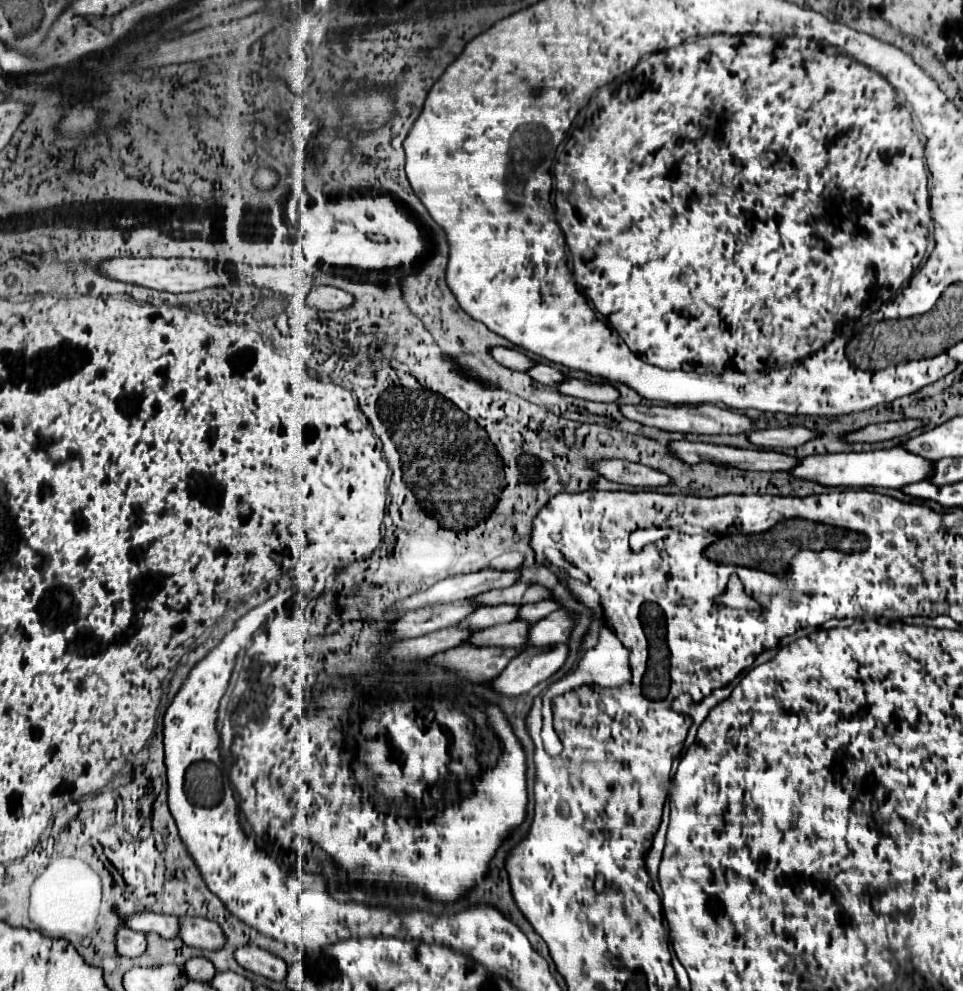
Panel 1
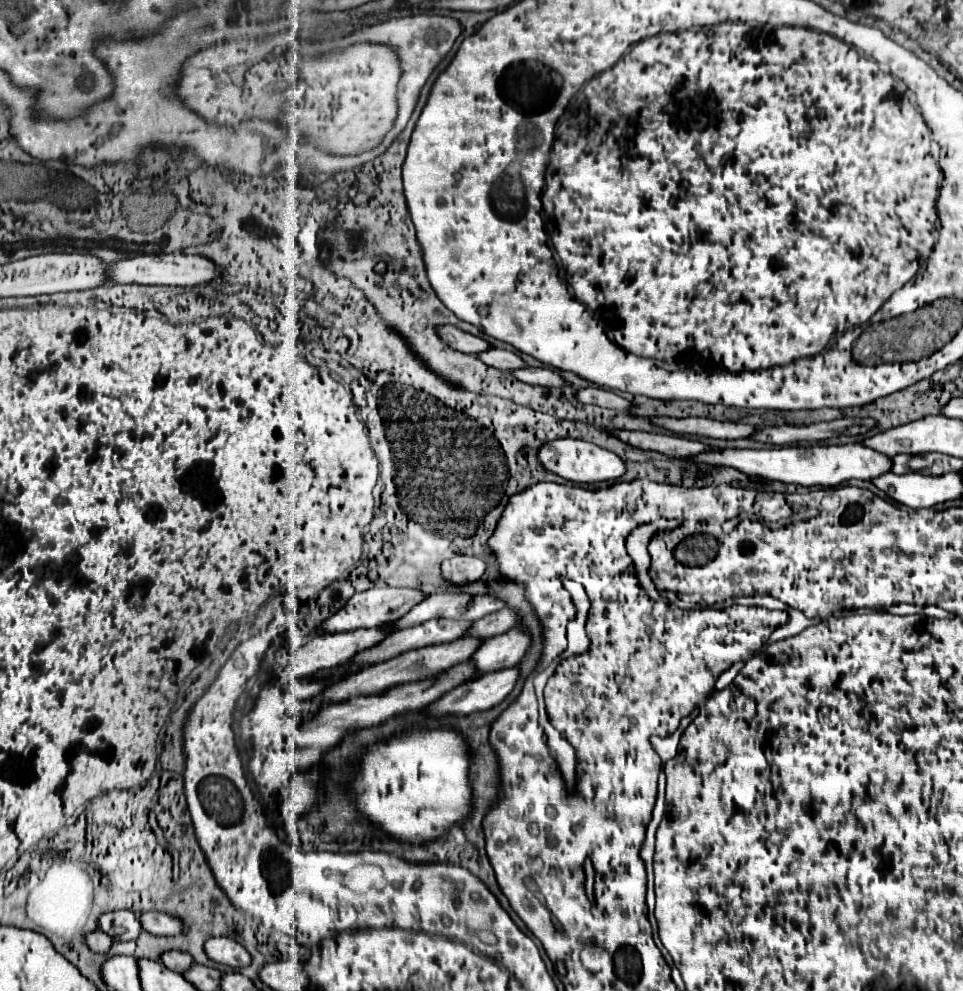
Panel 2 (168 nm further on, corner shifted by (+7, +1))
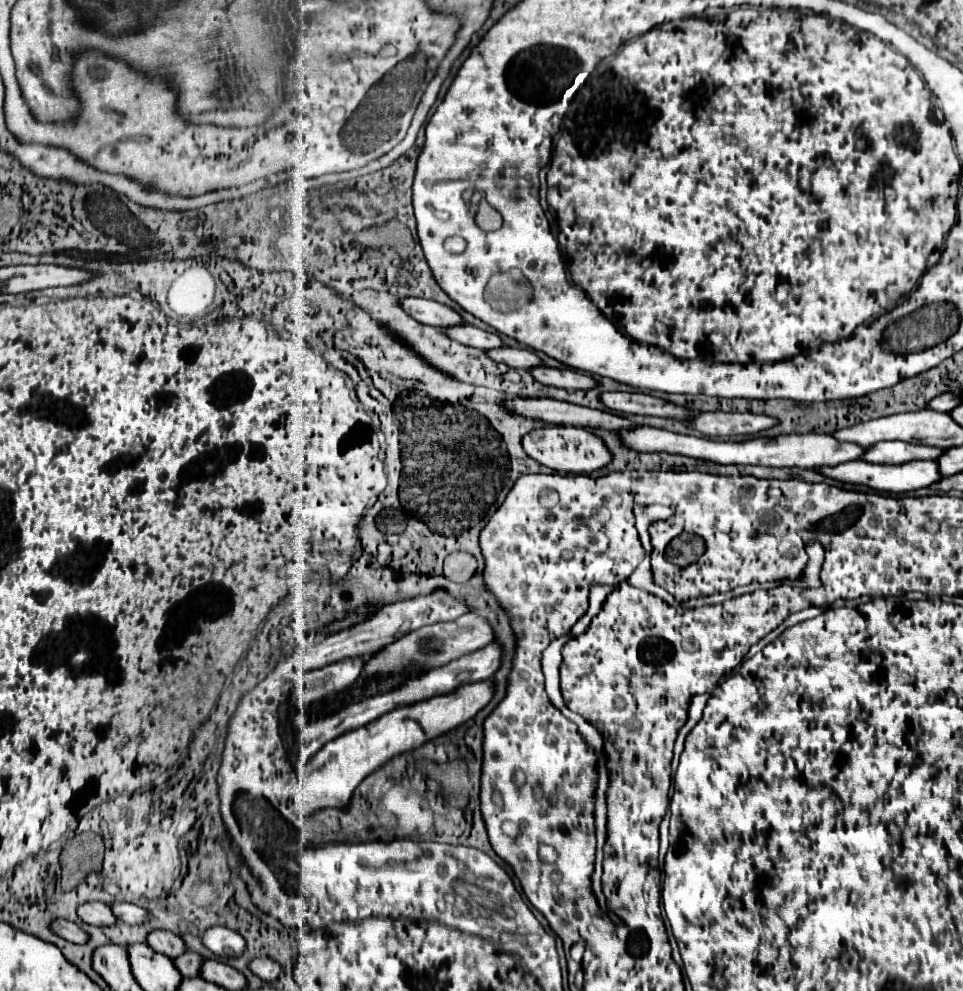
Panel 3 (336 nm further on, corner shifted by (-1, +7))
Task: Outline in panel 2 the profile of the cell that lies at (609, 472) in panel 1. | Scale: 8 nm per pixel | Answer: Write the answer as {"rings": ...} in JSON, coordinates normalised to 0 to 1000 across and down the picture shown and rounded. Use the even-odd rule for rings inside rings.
{"rings":[[[579,442],[573,446],[567,446],[559,454],[559,464],[561,468],[569,474],[579,478],[586,484],[592,486],[602,486],[602,488],[613,488],[613,486],[625,486],[625,484],[638,484],[644,482],[650,476],[650,470],[646,468],[644,460],[640,460],[633,454],[627,454],[615,446],[609,444],[598,444],[598,442]]]}

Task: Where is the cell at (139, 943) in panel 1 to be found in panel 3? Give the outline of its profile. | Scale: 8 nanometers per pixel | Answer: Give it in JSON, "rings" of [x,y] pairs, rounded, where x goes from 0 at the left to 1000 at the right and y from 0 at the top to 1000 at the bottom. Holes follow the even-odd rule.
{"rings":[[[56,928],[54,936],[69,949],[77,951],[77,953],[89,953],[89,947],[93,947],[81,932],[71,930],[71,928]]]}

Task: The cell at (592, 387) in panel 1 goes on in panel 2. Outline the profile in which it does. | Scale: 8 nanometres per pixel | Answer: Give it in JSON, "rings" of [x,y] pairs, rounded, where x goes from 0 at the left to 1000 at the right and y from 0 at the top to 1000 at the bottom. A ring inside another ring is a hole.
{"rings":[[[546,369],[546,371],[532,373],[532,377],[542,385],[559,387],[559,390],[584,390],[586,387],[586,383],[569,371],[550,371],[550,369]]]}

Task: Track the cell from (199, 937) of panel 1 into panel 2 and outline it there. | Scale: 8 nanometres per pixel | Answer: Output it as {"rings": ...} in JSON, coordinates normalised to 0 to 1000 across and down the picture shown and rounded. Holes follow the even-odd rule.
{"rings":[[[145,920],[143,922],[143,930],[147,934],[150,940],[156,940],[156,942],[168,942],[168,945],[183,945],[185,940],[191,938],[191,932],[189,928],[185,926],[179,926],[170,920]]]}

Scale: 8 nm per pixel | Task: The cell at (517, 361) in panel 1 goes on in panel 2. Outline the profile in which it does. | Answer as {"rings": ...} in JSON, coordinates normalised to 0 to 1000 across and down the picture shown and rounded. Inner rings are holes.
{"rings":[[[457,327],[455,329],[455,339],[459,341],[459,345],[467,347],[467,351],[484,355],[484,357],[496,357],[501,353],[507,353],[509,347],[496,339],[490,339],[469,327]]]}

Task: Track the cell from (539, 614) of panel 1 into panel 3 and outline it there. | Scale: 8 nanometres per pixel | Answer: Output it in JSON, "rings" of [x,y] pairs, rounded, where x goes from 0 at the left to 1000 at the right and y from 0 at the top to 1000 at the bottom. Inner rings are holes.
{"rings":[[[482,620],[478,622],[476,626],[469,626],[469,628],[455,628],[451,632],[440,632],[440,634],[434,634],[426,640],[422,640],[420,644],[415,644],[413,648],[397,654],[380,672],[378,672],[378,678],[376,678],[376,684],[388,680],[388,678],[405,678],[405,680],[411,680],[415,676],[426,676],[428,672],[442,672],[444,676],[447,674],[453,674],[453,672],[461,672],[482,660],[488,660],[505,650],[509,650],[513,646],[513,636],[509,632],[509,628],[496,620]]]}

